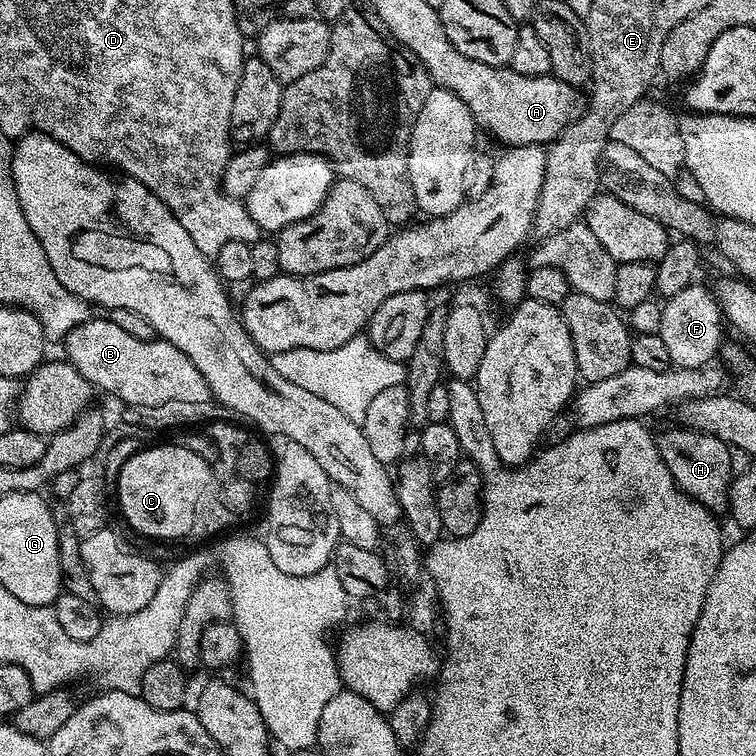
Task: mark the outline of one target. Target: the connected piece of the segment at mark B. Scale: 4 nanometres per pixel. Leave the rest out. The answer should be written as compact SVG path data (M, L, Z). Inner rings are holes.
M89 318L82 322L82 326L70 330L70 334L64 337L62 347L68 351L68 363L92 383L93 389L100 391L101 388L117 396L125 405L157 406L167 401L206 402L213 399L206 378L198 374L198 366L194 366L182 350L159 338L133 338L106 318Z

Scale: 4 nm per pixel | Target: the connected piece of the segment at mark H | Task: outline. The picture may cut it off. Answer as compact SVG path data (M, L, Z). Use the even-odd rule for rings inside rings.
M675 426L656 436L658 454L666 462L666 470L676 479L676 485L691 500L706 506L713 514L724 514L728 511L728 485L734 475L730 466L732 449L726 442L714 438L714 434L699 432L693 428Z

